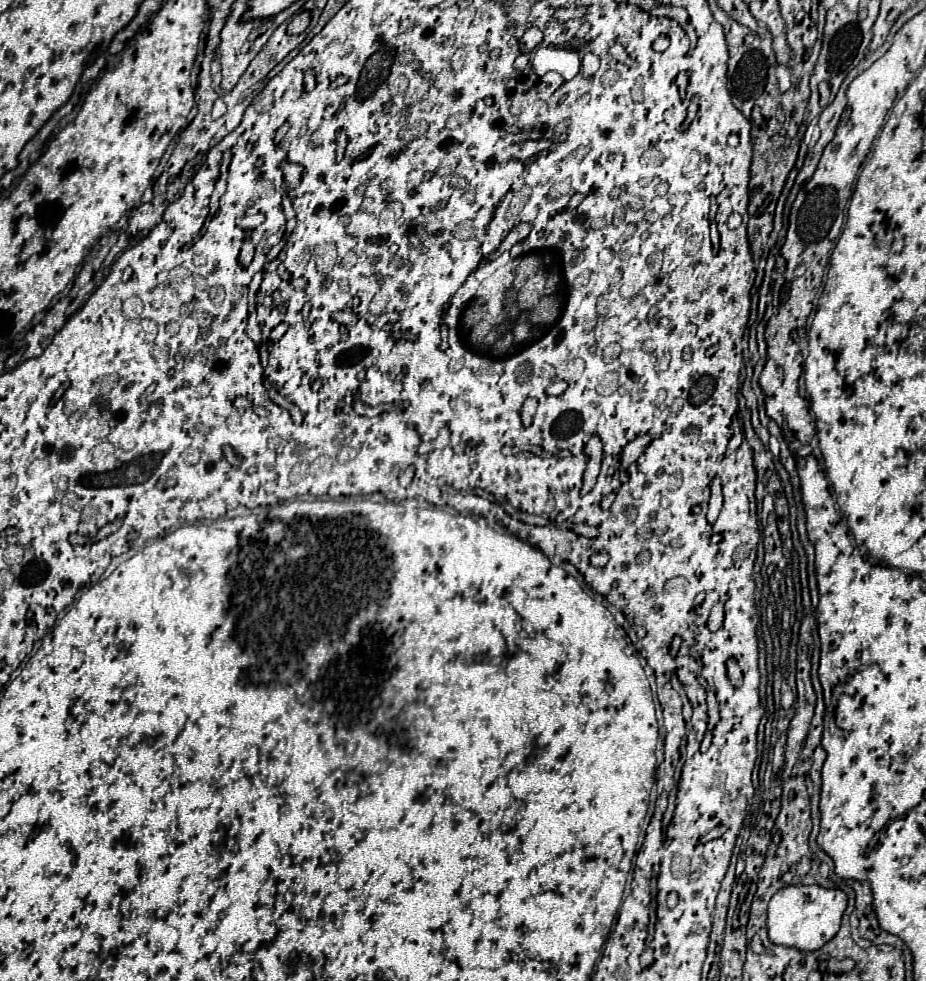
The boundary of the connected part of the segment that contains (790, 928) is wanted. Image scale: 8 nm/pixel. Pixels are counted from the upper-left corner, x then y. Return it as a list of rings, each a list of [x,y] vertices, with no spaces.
[[[786,885],[768,903],[768,937],[776,945],[816,951],[838,933],[846,903],[848,897],[840,889],[824,889],[820,885]]]

